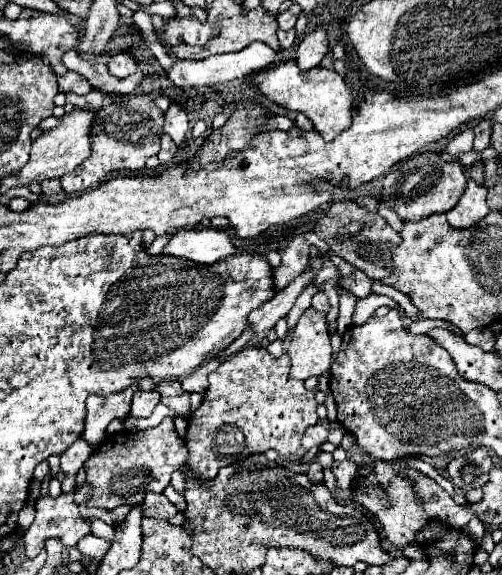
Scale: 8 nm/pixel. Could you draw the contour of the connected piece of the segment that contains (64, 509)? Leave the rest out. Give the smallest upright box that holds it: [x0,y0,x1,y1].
[23,493,91,559]

